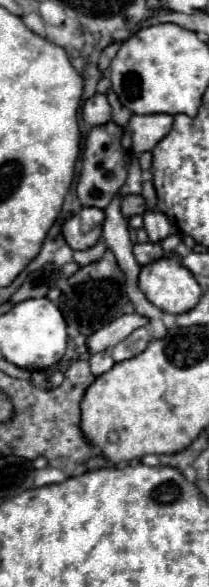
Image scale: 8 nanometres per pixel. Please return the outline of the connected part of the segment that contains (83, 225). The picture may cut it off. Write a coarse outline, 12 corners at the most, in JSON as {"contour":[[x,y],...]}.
{"contour":[[81,208],[63,224],[73,250],[97,244],[103,210]]}

